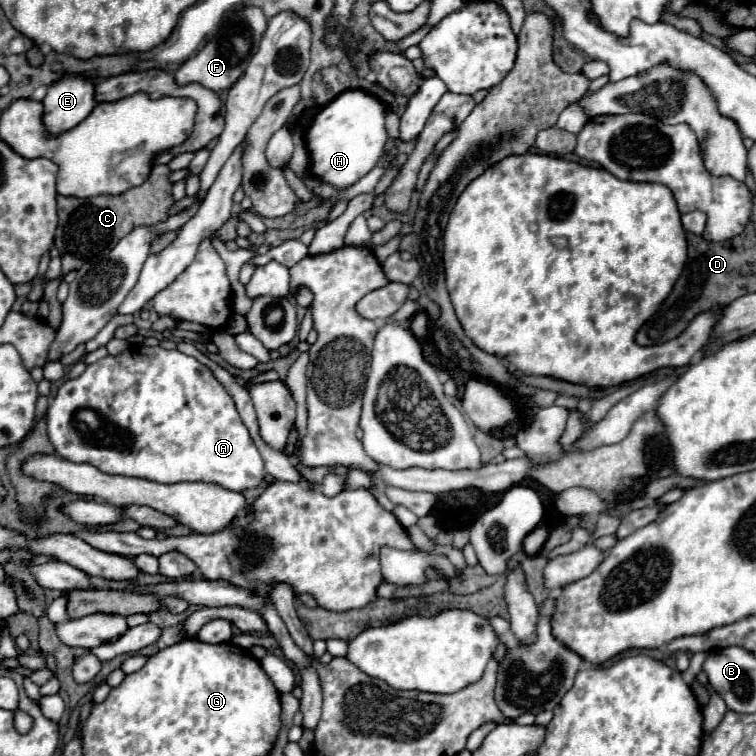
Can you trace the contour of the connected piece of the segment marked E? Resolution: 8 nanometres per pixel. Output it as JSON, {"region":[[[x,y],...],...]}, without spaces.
{"region":[[[65,74],[49,86],[43,106],[43,122],[49,134],[71,130],[95,108],[95,84],[83,74]]]}

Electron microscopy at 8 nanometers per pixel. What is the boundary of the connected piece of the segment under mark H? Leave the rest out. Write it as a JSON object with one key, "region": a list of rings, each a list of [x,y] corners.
{"region":[[[347,90],[331,100],[307,130],[311,174],[335,188],[347,188],[363,178],[385,152],[385,142],[389,140],[385,114],[385,104],[363,90]]]}

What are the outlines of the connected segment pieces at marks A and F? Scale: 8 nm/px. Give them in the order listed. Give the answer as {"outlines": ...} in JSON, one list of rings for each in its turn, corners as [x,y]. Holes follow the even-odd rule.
{"outlines":[[[[137,346],[133,350],[127,350],[119,356],[105,356],[101,360],[97,360],[95,364],[89,364],[87,370],[73,380],[67,380],[57,396],[53,398],[53,402],[49,404],[47,410],[47,432],[49,432],[49,440],[55,446],[57,454],[69,462],[83,462],[83,464],[91,464],[95,468],[99,468],[101,472],[107,474],[123,474],[123,476],[139,476],[139,478],[147,478],[147,480],[155,480],[161,484],[175,484],[175,482],[215,482],[223,488],[229,490],[237,490],[243,492],[247,488],[255,488],[263,482],[265,478],[265,466],[263,466],[263,458],[257,452],[255,442],[251,440],[245,424],[241,422],[237,410],[235,410],[235,402],[233,398],[227,394],[227,390],[215,380],[213,372],[203,366],[199,360],[181,354],[179,350],[165,350],[163,346]]],[[[241,6],[233,12],[229,12],[225,18],[219,34],[215,34],[193,58],[185,60],[179,70],[175,72],[177,84],[189,84],[189,82],[199,82],[205,88],[211,88],[215,92],[221,92],[225,88],[231,88],[233,82],[245,72],[249,60],[259,48],[259,42],[267,30],[267,16],[263,14],[261,8],[257,6]],[[235,16],[235,18],[233,18]]]]}

